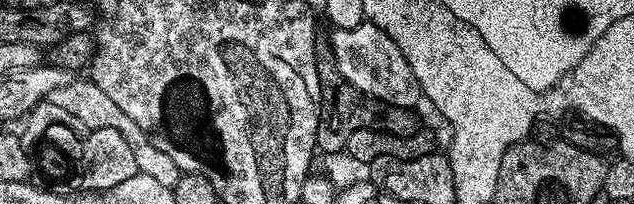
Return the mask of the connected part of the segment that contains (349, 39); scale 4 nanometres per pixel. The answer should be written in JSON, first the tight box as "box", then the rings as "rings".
{"box":[329,23,422,109],"rings":[[[363,23],[350,29],[333,29],[331,35],[333,38],[329,45],[333,48],[333,61],[347,84],[366,93],[361,95],[374,97],[369,99],[394,109],[413,109],[416,101],[422,100],[422,86],[415,79],[407,59],[403,59],[403,51],[399,51],[396,43],[383,31],[379,31],[379,27]]]}

